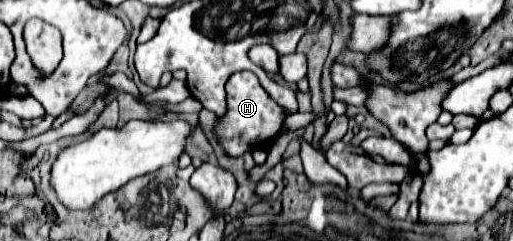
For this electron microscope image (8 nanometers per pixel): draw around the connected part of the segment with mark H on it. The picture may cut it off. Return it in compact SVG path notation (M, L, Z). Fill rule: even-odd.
M251 71L233 73L225 85L225 93L227 93L227 111L225 115L217 117L213 133L227 157L241 157L255 147L257 149L265 147L281 131L287 111L267 95L267 91L261 87L259 79Z

